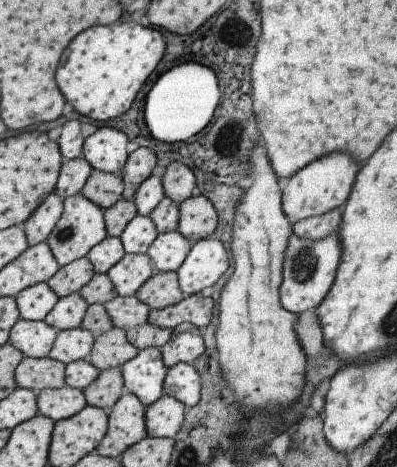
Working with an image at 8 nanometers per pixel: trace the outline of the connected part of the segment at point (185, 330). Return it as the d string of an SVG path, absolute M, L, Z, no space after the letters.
M188 323L173 328L170 339L159 348L163 364L169 368L178 362L189 364L194 361L205 350L200 332Z

